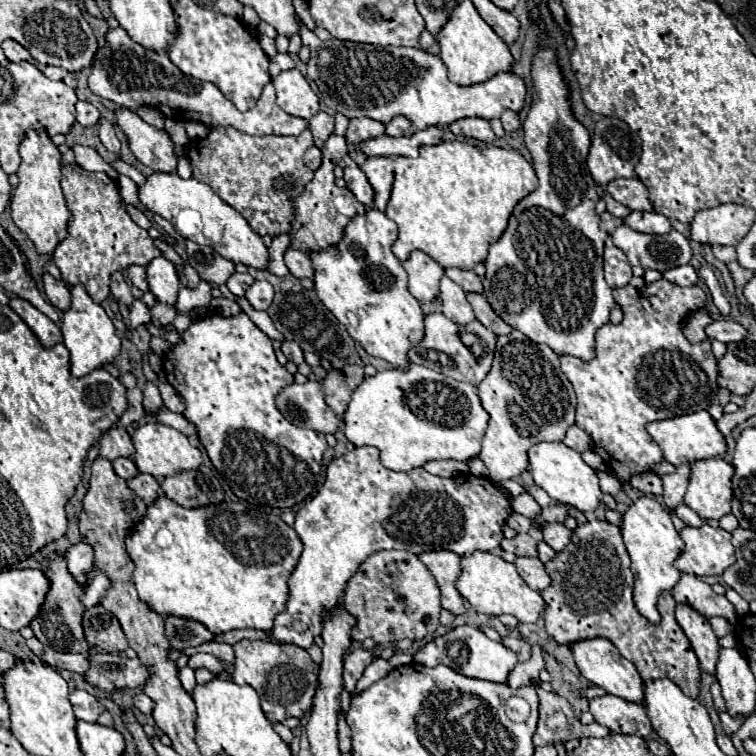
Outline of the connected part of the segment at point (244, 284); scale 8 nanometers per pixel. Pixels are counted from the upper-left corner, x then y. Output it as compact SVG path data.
M234 273L234 275L228 279L226 287L228 287L236 297L242 297L252 283L254 283L254 277L250 277L248 273Z

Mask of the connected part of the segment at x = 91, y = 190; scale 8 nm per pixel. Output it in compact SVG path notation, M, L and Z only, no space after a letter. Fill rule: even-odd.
M76 163L64 165L62 173L62 191L72 213L72 229L66 229L68 237L57 245L53 262L68 285L82 283L88 295L102 303L110 295L110 275L116 269L122 271L130 265L146 267L160 251L152 245L150 235L120 209L118 185L106 173L90 173Z

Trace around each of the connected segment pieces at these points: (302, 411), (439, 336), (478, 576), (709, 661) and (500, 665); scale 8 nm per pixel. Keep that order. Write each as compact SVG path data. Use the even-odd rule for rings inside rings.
M306 381L304 385L292 383L276 395L276 407L296 427L314 429L320 433L336 433L340 417L326 405L322 387L318 381Z
M444 313L426 315L424 325L426 325L426 333L424 333L422 341L408 351L408 361L410 363L424 365L424 367L434 369L438 373L444 373L446 377L452 377L456 381L472 383L472 385L478 385L486 377L486 373L490 371L492 357L494 357L494 347L496 347L496 335L490 329L480 325L480 321L472 321L472 323L464 325L464 327L460 327L454 321L450 321ZM462 331L476 333L478 339L482 339L482 347L484 347L482 355L474 355L472 349L462 343L462 339L460 339Z
M476 551L470 557L462 557L462 573L456 579L456 589L478 613L510 613L522 623L536 623L540 613L544 611L544 599L538 591L526 585L526 581L518 575L516 567L488 551Z
M680 603L676 607L676 621L686 633L686 637L690 639L690 645L700 661L702 671L714 673L720 645L718 645L718 637L714 635L708 619L702 613L698 613L694 607Z
M460 625L460 627L454 627L452 631L436 637L436 639L428 641L424 647L420 647L414 653L414 661L422 663L426 667L436 667L438 663L442 663L442 665L448 665L450 669L454 669L458 673L464 673L468 677L504 683L510 669L518 663L518 655L514 651L506 649L502 643L488 639L480 629Z

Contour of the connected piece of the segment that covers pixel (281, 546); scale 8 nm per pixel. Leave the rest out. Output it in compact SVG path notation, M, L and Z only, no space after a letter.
M160 493L156 501L148 505L146 515L126 535L126 549L134 561L132 583L142 603L162 617L176 615L192 619L202 623L212 633L222 633L232 629L272 631L274 617L286 607L286 581L300 559L302 543L296 531L280 517L268 515L260 509L256 513L256 509L246 501L224 501L186 509L168 495Z

